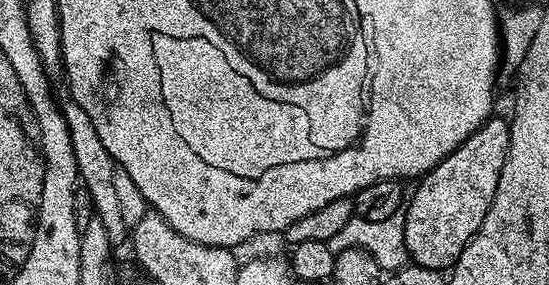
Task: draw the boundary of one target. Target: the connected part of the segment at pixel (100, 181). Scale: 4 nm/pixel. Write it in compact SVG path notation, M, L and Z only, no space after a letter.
M65 86L60 88L61 90L58 89L55 94L56 104L66 118L67 128L70 130L76 173L90 197L93 198L97 218L105 226L112 247L119 248L119 245L122 243L124 245L128 241L129 225L124 222L118 205L117 190L113 185L113 174L117 165L105 146L102 145L101 138L98 137L97 130L94 129L93 122L89 119L89 114L86 114L85 110L77 105L69 88Z

